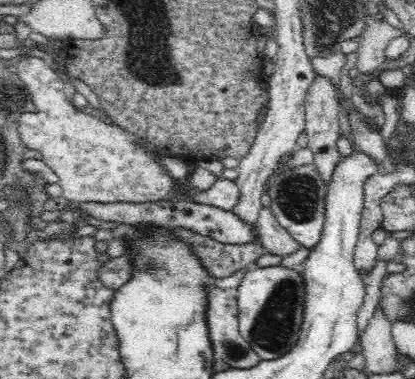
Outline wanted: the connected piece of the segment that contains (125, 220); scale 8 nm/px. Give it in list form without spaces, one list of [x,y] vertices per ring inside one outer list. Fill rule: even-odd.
[[[178,196],[170,200],[160,200],[157,202],[146,202],[143,204],[113,203],[102,204],[94,202],[84,202],[73,206],[80,215],[94,217],[98,221],[107,221],[110,226],[136,226],[137,224],[161,226],[164,228],[186,228],[201,233],[208,237],[213,237],[220,243],[230,245],[242,245],[255,242],[256,228],[248,222],[242,220],[233,211],[220,209],[210,204],[199,204],[189,199]]]

